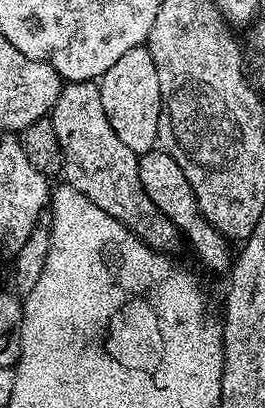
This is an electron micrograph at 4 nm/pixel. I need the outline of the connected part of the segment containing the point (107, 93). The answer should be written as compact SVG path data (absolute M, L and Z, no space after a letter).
M145 45L127 51L121 56L111 71L99 78L103 111L111 131L119 135L119 140L137 154L149 153L157 145L159 115L161 114L161 96L159 95L159 74L155 71L155 62L151 60L151 51Z

